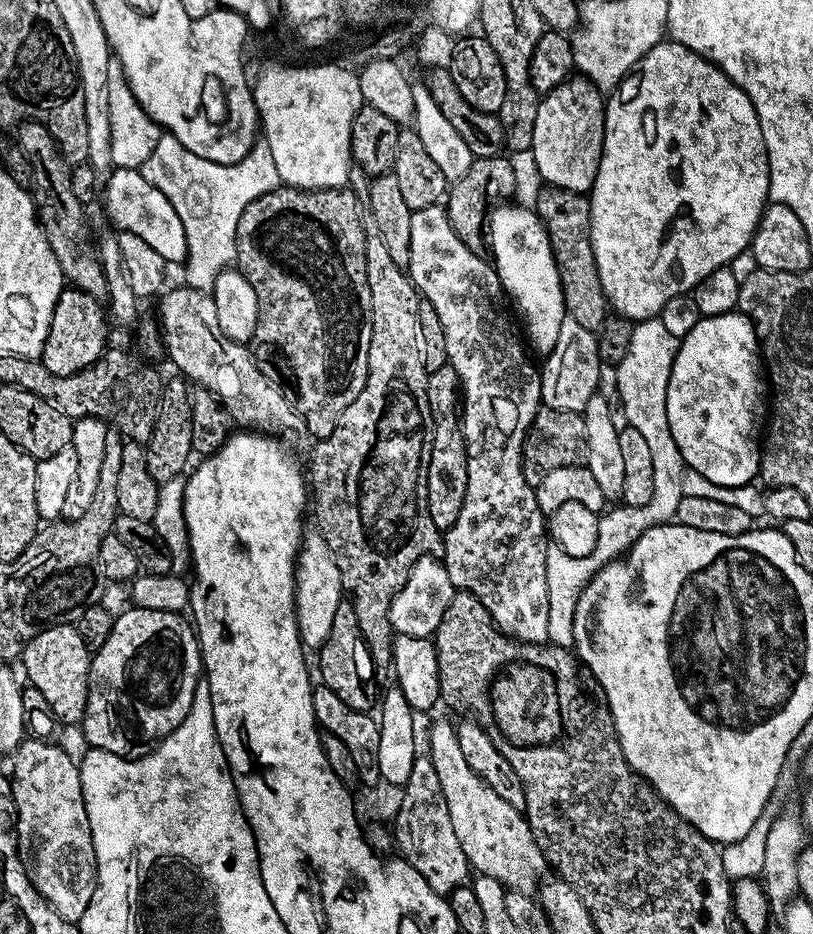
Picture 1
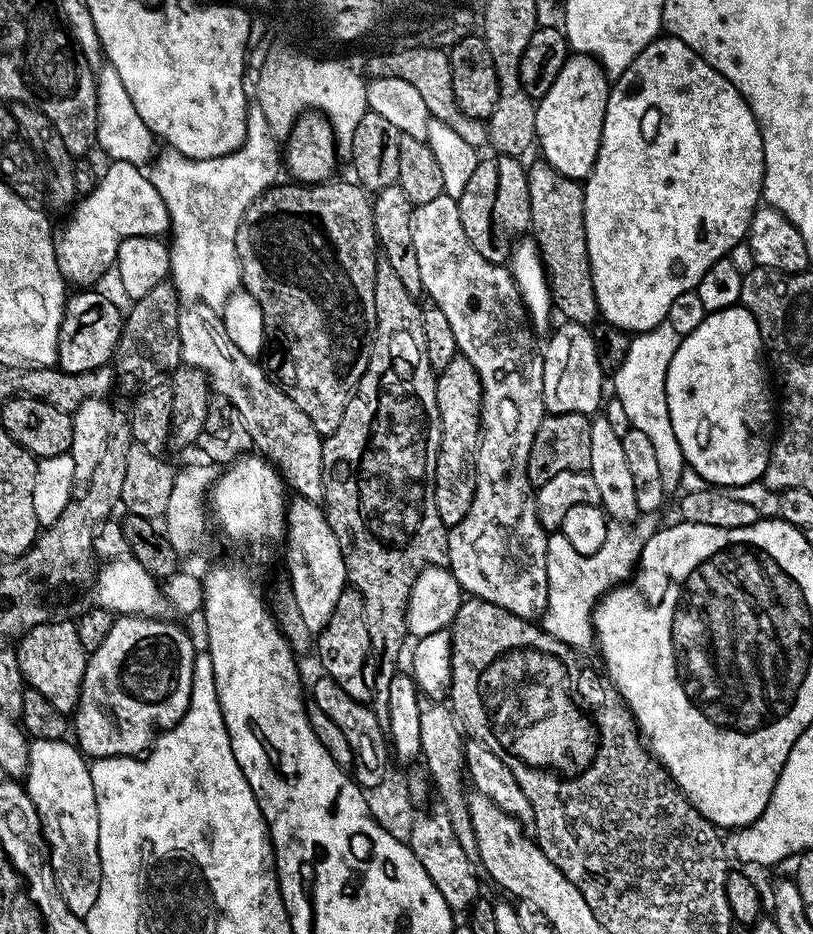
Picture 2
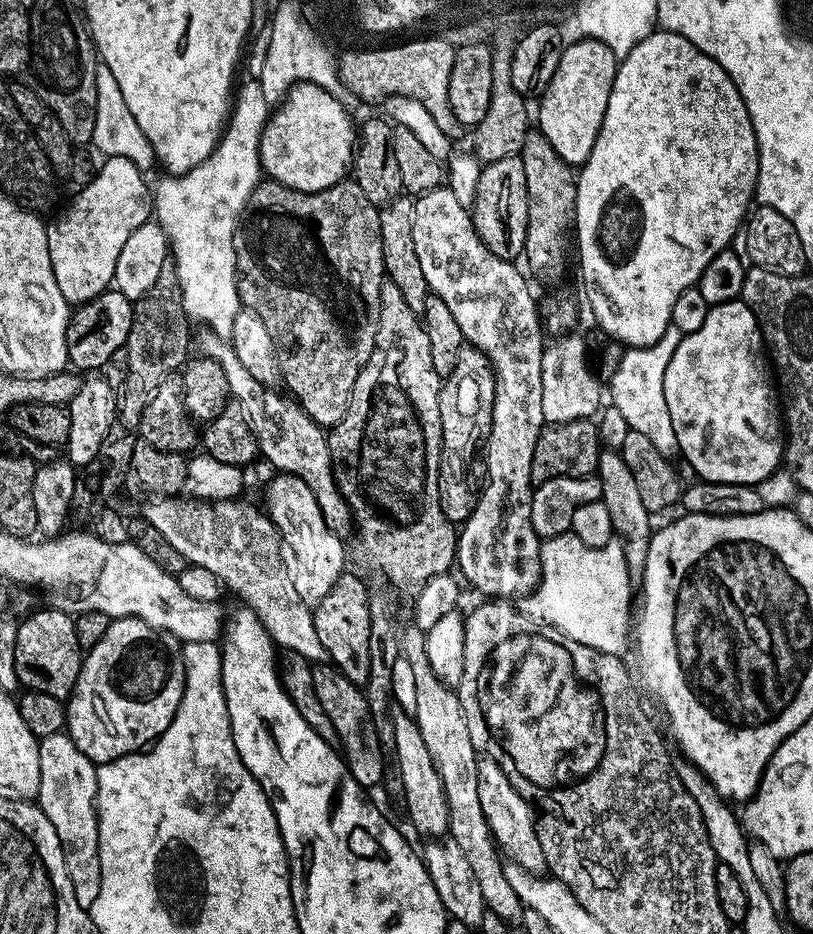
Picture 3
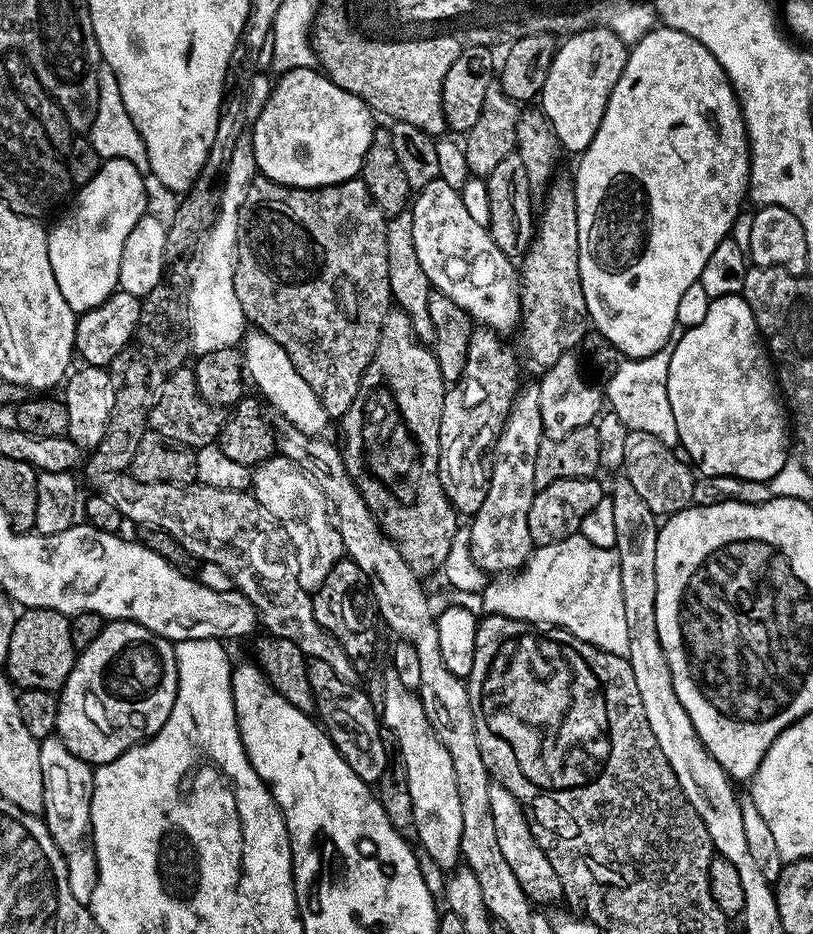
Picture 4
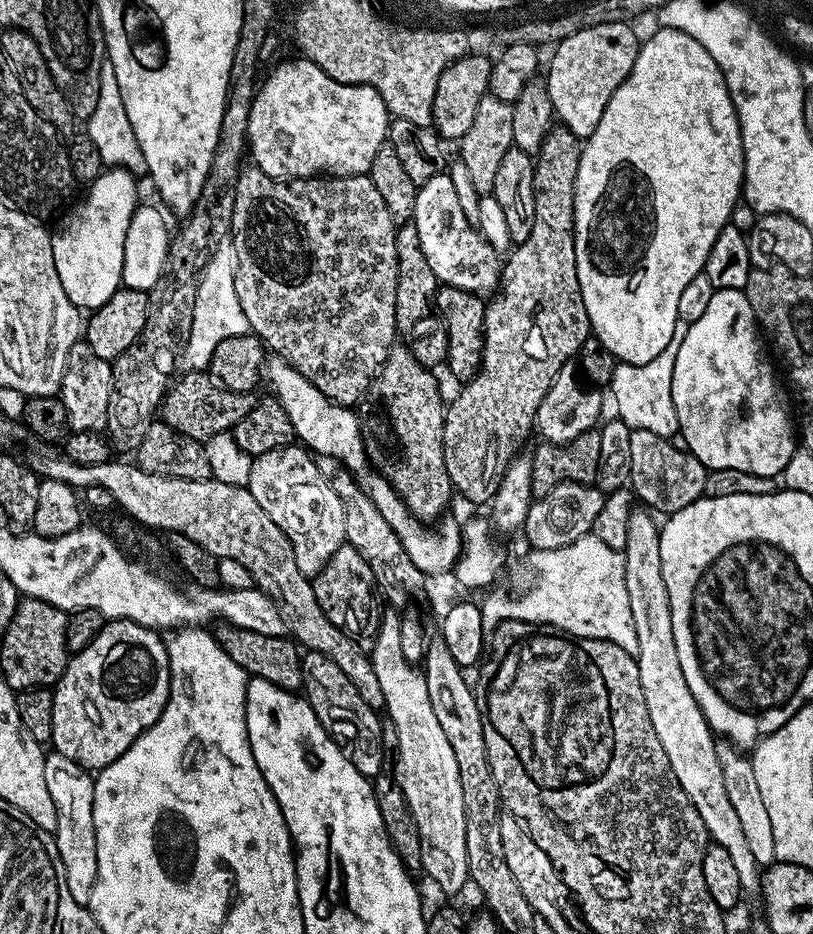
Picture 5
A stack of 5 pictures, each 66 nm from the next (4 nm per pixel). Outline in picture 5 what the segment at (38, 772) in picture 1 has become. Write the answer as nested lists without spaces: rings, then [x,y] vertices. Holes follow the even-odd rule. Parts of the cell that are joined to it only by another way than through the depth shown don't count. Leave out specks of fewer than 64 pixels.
[[[55,750],[45,755],[44,765],[46,790],[50,790],[50,798],[54,798],[54,835],[62,866],[66,870],[66,886],[70,886],[74,902],[87,905],[98,874],[98,846],[94,834],[94,776],[89,769],[83,768],[78,762],[70,762],[70,758]]]

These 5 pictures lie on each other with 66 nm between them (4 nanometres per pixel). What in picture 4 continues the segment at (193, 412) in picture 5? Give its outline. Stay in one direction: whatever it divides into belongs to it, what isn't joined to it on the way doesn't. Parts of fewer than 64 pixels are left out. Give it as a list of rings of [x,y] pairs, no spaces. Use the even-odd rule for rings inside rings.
[[[185,364],[167,376],[148,415],[148,427],[149,431],[156,432],[164,440],[199,450],[219,439],[227,417],[227,411],[223,407],[212,405],[202,398],[197,390],[195,369]]]

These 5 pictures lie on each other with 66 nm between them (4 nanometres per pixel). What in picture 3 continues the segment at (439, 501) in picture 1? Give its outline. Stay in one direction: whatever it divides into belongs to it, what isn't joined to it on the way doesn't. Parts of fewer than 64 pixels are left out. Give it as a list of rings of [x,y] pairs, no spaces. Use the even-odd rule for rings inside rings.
[[[465,346],[458,354],[458,366],[441,383],[440,386],[440,421],[442,422],[442,446],[440,447],[440,469],[438,470],[438,490],[440,505],[446,518],[454,525],[463,525],[470,518],[476,500],[480,496],[481,485],[476,484],[476,476],[472,473],[472,463],[476,460],[476,447],[483,445],[488,439],[488,431],[492,428],[492,407],[496,393],[496,375],[487,358],[477,348]]]

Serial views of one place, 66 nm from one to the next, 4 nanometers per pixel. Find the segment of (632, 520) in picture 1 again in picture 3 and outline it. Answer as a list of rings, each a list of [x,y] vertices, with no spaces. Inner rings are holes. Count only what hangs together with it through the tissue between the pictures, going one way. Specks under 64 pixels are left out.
[[[671,326],[654,342],[645,348],[628,348],[622,362],[618,365],[618,374],[610,382],[612,398],[610,404],[622,410],[629,429],[638,434],[646,434],[650,442],[663,456],[672,458],[679,453],[678,434],[674,434],[674,422],[670,422],[670,409],[666,407],[666,390],[664,375],[666,366],[670,366],[670,358],[674,358],[674,350],[680,345],[681,332]],[[571,532],[543,541],[540,546],[540,582],[534,598],[529,599],[527,604],[529,617],[555,628],[574,642],[611,656],[623,657],[624,635],[630,632],[628,610],[634,606],[634,582],[628,574],[623,543],[613,538],[606,542],[606,546],[590,548]]]

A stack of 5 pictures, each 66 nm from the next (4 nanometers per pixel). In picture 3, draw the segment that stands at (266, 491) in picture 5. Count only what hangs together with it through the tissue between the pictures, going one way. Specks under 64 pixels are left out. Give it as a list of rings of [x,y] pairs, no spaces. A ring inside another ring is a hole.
[[[276,474],[273,477],[268,484],[266,511],[272,517],[273,524],[280,529],[283,543],[294,561],[290,571],[298,598],[302,598],[306,605],[315,606],[322,602],[322,598],[326,598],[326,594],[330,594],[330,586],[334,586],[341,572],[345,571],[346,544],[344,546],[345,541],[326,522],[320,504],[306,482],[287,474]]]

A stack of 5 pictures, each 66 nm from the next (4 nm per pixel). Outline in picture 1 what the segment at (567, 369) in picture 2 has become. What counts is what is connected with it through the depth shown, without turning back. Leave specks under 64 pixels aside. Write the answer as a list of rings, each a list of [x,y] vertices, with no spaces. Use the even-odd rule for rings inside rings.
[[[565,315],[562,330],[558,330],[558,342],[554,350],[547,353],[548,360],[540,372],[540,399],[543,407],[554,410],[570,410],[583,413],[592,396],[597,395],[600,384],[602,361],[598,354],[597,333],[586,330],[574,318]]]

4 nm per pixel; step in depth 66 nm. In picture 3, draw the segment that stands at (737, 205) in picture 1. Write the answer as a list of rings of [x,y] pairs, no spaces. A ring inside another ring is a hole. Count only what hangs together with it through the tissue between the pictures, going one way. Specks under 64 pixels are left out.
[[[654,30],[654,31],[653,31],[653,32],[652,32],[652,33],[650,33],[650,35],[649,35],[649,36],[647,36],[647,37],[646,37],[646,38],[642,38],[642,42],[638,42],[638,46],[634,46],[634,50],[630,50],[630,54],[626,54],[626,55],[625,55],[625,56],[624,56],[624,57],[622,57],[622,59],[621,59],[621,60],[620,60],[620,61],[619,61],[619,64],[618,64],[618,67],[617,67],[617,70],[616,70],[616,77],[615,77],[615,78],[614,78],[614,86],[613,86],[613,87],[612,87],[612,89],[611,89],[611,90],[610,90],[610,102],[609,102],[609,103],[608,103],[608,105],[607,105],[607,106],[606,106],[606,118],[602,118],[602,130],[598,130],[598,138],[597,138],[597,139],[596,139],[596,141],[595,141],[595,142],[594,142],[594,150],[590,150],[590,158],[589,158],[589,159],[588,159],[588,161],[586,161],[586,163],[585,163],[585,164],[583,164],[583,166],[582,166],[582,167],[581,167],[581,168],[580,168],[580,169],[579,169],[579,172],[578,172],[578,175],[577,175],[577,178],[576,178],[576,219],[575,219],[575,221],[574,221],[574,244],[575,244],[575,247],[576,247],[576,244],[577,244],[577,246],[578,246],[578,247],[580,247],[580,276],[581,276],[581,278],[582,278],[582,279],[584,279],[584,292],[585,292],[585,294],[586,294],[586,295],[588,295],[588,304],[589,304],[589,306],[590,306],[590,307],[592,307],[592,312],[593,312],[593,314],[594,314],[594,315],[596,315],[596,321],[595,321],[595,323],[596,323],[596,324],[597,324],[597,325],[598,325],[598,326],[599,326],[599,328],[601,328],[601,330],[603,330],[603,331],[604,331],[604,332],[605,332],[605,333],[606,333],[606,334],[610,334],[610,335],[611,335],[611,336],[613,336],[613,338],[614,338],[614,339],[616,339],[616,340],[618,340],[618,341],[620,341],[620,343],[621,343],[621,344],[623,344],[623,345],[625,345],[625,346],[627,346],[627,347],[628,347],[628,348],[645,348],[645,347],[646,347],[646,346],[650,346],[650,345],[651,345],[651,344],[653,344],[653,343],[654,343],[654,342],[658,342],[658,338],[662,338],[662,334],[666,334],[666,330],[667,330],[667,329],[668,329],[668,327],[669,327],[669,326],[670,326],[670,325],[671,325],[671,323],[672,323],[672,311],[673,311],[673,310],[674,310],[674,302],[678,302],[678,294],[682,294],[682,290],[686,290],[686,289],[687,289],[687,288],[690,288],[690,287],[693,287],[693,285],[695,285],[695,284],[696,284],[696,283],[697,283],[697,281],[699,281],[699,278],[700,278],[700,276],[701,276],[701,274],[702,274],[702,273],[704,273],[704,271],[705,271],[705,270],[706,270],[706,266],[707,266],[707,265],[708,265],[708,263],[709,263],[709,262],[710,262],[710,258],[714,258],[714,254],[718,254],[718,253],[719,253],[719,252],[721,252],[721,251],[722,251],[722,249],[723,249],[723,248],[726,248],[726,247],[729,247],[729,245],[731,245],[731,244],[732,244],[732,243],[733,243],[733,242],[732,242],[732,241],[731,241],[731,240],[732,240],[732,239],[734,239],[734,238],[735,238],[735,236],[736,236],[736,239],[737,239],[737,236],[738,236],[738,233],[739,233],[739,232],[740,232],[740,231],[741,231],[741,228],[742,228],[742,225],[743,225],[743,224],[744,224],[744,223],[745,223],[745,220],[746,220],[746,217],[747,217],[747,216],[748,216],[748,215],[749,215],[749,212],[750,212],[750,207],[749,207],[749,208],[748,208],[748,203],[749,203],[749,204],[750,204],[750,205],[751,205],[751,204],[752,204],[752,203],[753,203],[753,200],[754,200],[754,197],[755,197],[755,194],[756,194],[756,179],[757,179],[757,178],[758,178],[758,166],[759,166],[759,165],[760,165],[760,163],[759,163],[759,162],[758,162],[758,154],[759,154],[759,153],[760,153],[760,151],[759,151],[759,150],[758,150],[758,142],[757,142],[757,141],[756,141],[756,135],[755,135],[755,134],[754,134],[754,126],[753,126],[753,125],[752,125],[752,119],[751,119],[751,118],[750,118],[750,114],[749,114],[749,113],[748,113],[748,111],[747,111],[747,110],[746,110],[746,102],[742,102],[742,94],[738,94],[738,90],[737,90],[737,89],[736,89],[736,87],[735,87],[735,86],[734,86],[734,82],[733,82],[733,81],[732,81],[732,80],[731,80],[731,79],[730,79],[730,77],[729,77],[729,76],[728,76],[728,75],[727,75],[727,74],[726,74],[726,70],[722,70],[722,66],[718,66],[718,62],[714,62],[714,58],[710,58],[710,57],[709,57],[709,56],[708,56],[708,55],[707,55],[707,54],[706,54],[706,53],[704,53],[704,52],[703,52],[703,51],[702,51],[702,50],[698,50],[698,49],[697,49],[697,48],[695,48],[695,46],[693,46],[693,44],[692,44],[692,43],[691,43],[691,42],[689,42],[689,40],[688,40],[688,39],[687,39],[687,38],[686,38],[686,37],[684,37],[684,36],[679,36],[679,35],[678,35],[678,34],[674,34],[674,33],[673,33],[673,32],[665,32],[665,31],[663,31],[663,30]]]

